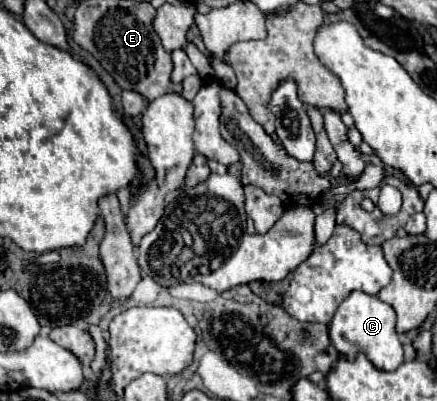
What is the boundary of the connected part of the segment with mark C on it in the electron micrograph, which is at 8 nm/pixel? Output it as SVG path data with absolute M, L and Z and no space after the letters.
M353 291L335 311L333 321L329 323L329 335L337 351L345 353L349 359L353 359L357 353L365 353L375 367L393 371L403 363L403 347L395 331L395 319L395 309L389 303L381 301L379 295Z

